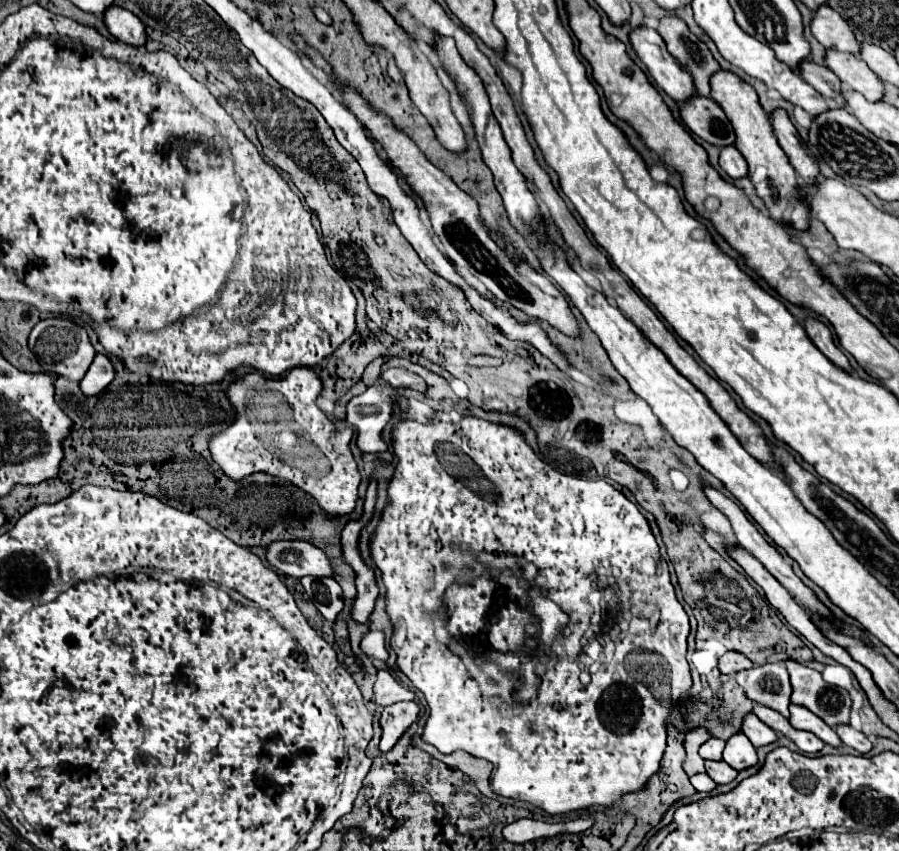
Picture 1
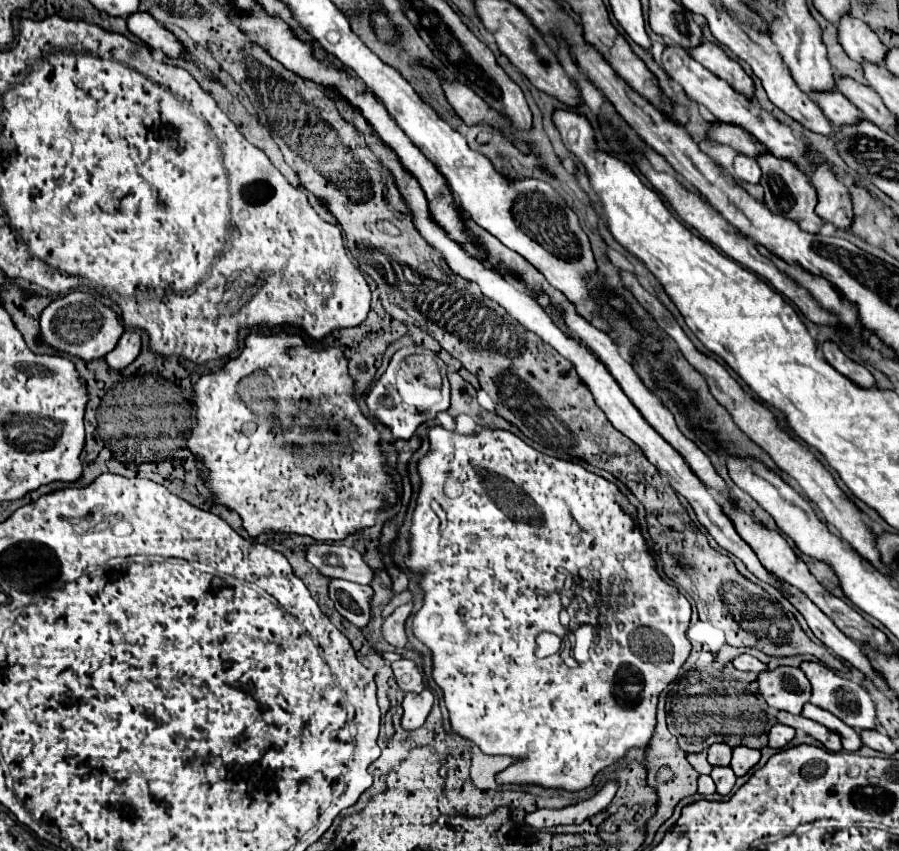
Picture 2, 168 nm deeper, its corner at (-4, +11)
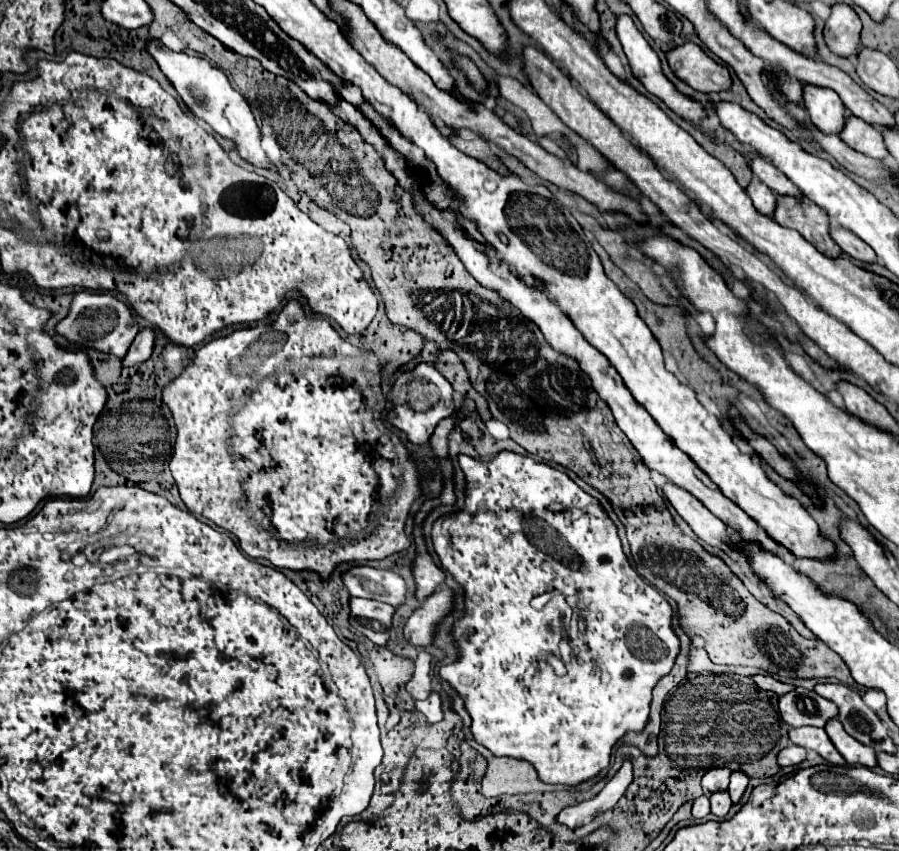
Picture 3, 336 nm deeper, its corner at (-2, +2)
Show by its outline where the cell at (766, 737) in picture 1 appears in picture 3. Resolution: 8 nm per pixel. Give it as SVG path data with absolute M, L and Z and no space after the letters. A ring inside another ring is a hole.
M790 745L790 747L782 749L776 759L778 759L778 763L780 763L782 767L784 767L784 765L798 765L800 761L806 759L806 749L800 747L800 745Z

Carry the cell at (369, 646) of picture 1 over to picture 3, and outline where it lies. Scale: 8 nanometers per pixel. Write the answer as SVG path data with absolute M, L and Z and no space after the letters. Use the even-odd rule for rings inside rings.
M450 587L432 593L426 601L408 617L404 625L404 639L414 647L426 647L432 643L434 625L452 609L452 595Z

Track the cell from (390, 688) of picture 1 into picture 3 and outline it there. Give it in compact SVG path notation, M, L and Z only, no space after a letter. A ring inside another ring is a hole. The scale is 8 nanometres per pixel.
M420 653L416 659L416 669L412 679L406 683L406 691L414 697L414 699L426 699L432 693L430 687L430 655L428 653Z

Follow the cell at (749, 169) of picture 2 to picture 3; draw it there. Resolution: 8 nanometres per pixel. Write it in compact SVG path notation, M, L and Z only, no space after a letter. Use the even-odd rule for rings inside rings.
M752 179L746 187L748 197L752 199L754 207L764 213L764 215L772 215L772 207L774 207L774 191L770 191L764 183L760 183L758 179Z

